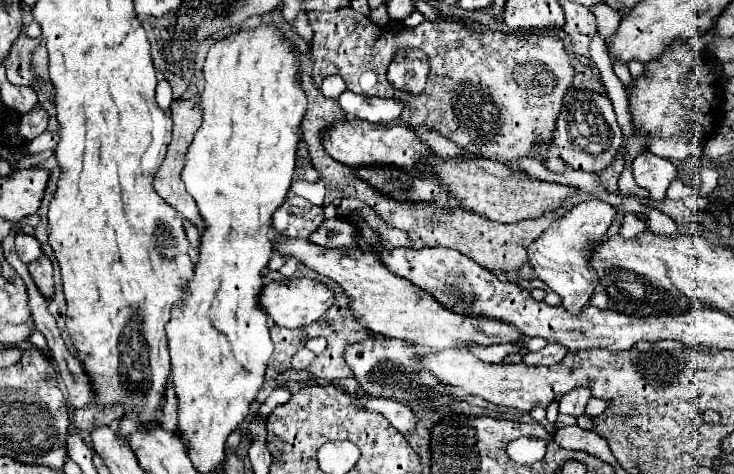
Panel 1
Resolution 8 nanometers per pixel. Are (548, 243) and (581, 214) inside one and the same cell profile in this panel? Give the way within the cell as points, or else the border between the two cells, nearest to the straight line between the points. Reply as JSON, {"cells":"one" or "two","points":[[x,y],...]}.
{"cells":"one","points":[[568,235]]}

